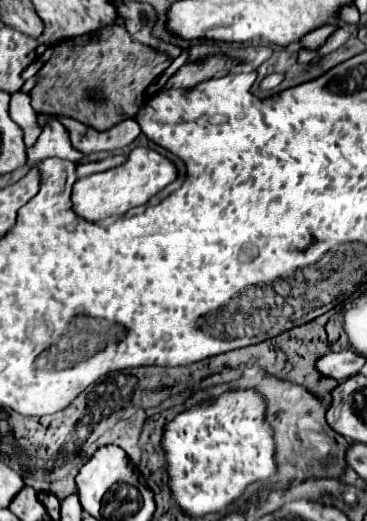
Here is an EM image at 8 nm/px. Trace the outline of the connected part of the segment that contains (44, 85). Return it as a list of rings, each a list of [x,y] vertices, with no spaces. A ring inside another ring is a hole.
[[[122,24],[106,26],[100,32],[100,40],[84,36],[72,44],[72,48],[68,40],[68,66],[50,66],[56,64],[58,58],[42,66],[38,72],[40,82],[32,90],[32,104],[38,114],[68,116],[90,128],[108,130],[126,118],[134,118],[146,104],[146,88],[164,74],[164,70],[172,64],[172,58],[132,40]],[[94,88],[100,88],[108,102],[100,104],[86,100],[84,92]]]

